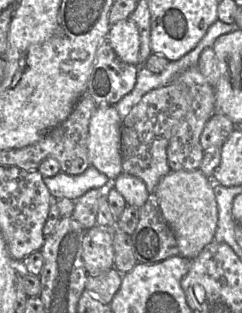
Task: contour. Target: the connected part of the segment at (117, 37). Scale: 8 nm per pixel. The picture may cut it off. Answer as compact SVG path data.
M127 18L111 24L107 39L121 60L144 66L139 65L140 34L133 20Z

